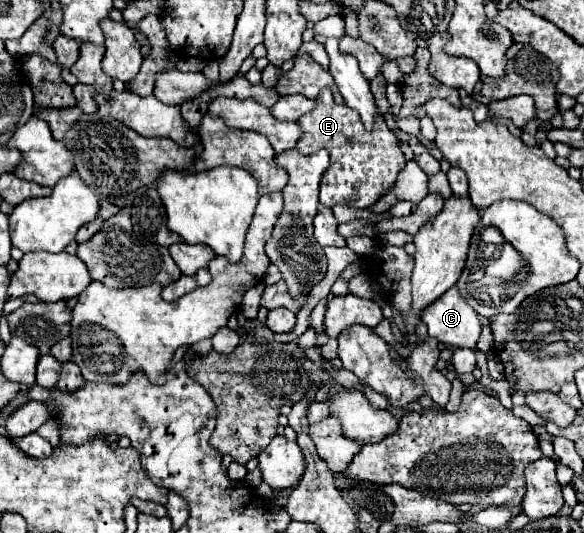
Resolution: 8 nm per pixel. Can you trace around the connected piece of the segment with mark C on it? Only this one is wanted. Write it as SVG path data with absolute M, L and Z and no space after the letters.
M456 287L448 289L428 311L424 311L422 321L428 325L428 335L446 347L476 347L482 333L476 311L472 311Z

